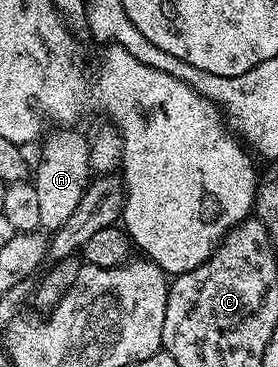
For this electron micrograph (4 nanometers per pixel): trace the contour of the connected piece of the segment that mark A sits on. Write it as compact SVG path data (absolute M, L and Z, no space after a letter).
M72 128L63 130L66 131L43 139L42 161L34 170L35 190L40 202L40 230L44 232L62 228L62 224L73 215L74 208L81 203L85 188L92 178L87 137L72 131L75 130Z

